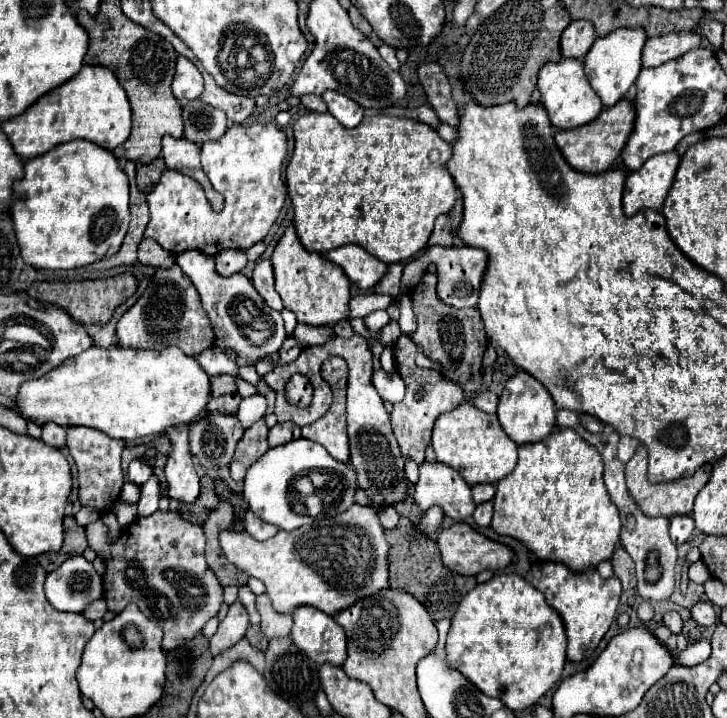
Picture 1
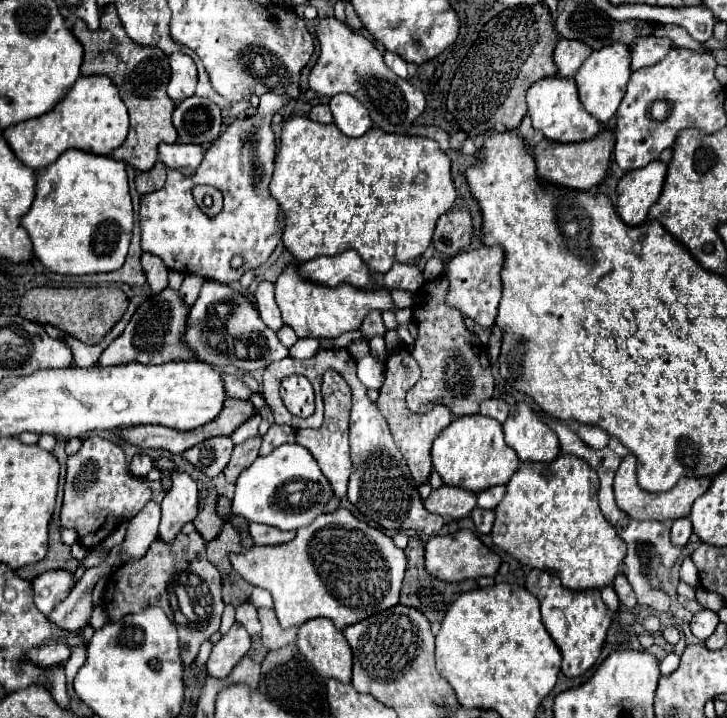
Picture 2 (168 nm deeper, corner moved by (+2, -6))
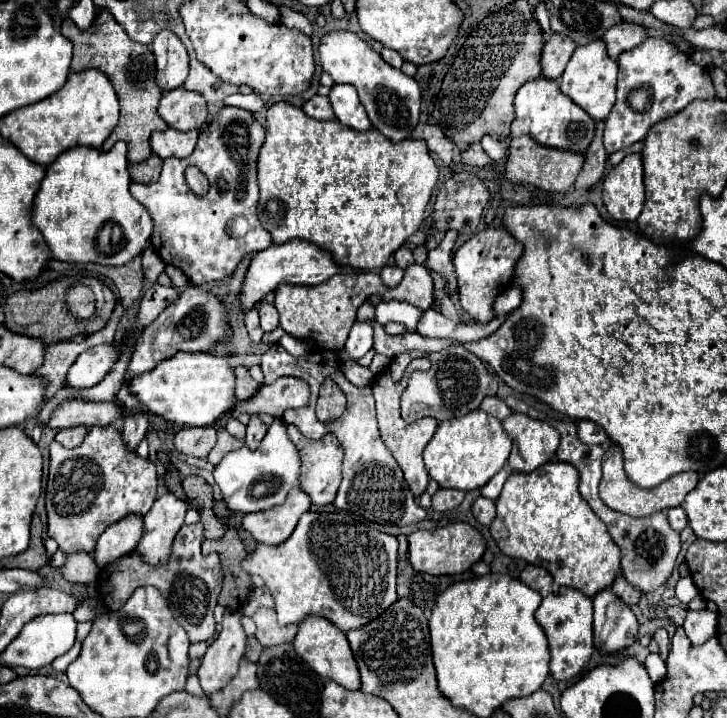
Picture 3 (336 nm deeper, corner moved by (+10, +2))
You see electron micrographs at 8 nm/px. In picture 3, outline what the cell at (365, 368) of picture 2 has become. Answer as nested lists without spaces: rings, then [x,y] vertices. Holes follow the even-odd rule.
[[[355,321],[349,331],[349,339],[345,343],[345,351],[353,359],[359,359],[371,347],[373,347],[373,325],[369,321]]]

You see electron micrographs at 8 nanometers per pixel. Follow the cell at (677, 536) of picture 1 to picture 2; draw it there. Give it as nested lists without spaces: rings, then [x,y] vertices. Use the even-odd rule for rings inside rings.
[[[687,517],[685,519],[675,519],[673,525],[671,525],[671,543],[675,547],[683,547],[689,541],[691,533],[693,533],[693,529],[691,529],[691,521]]]

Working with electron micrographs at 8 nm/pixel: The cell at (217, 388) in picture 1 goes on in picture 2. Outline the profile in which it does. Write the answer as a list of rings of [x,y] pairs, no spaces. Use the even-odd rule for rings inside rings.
[[[223,377],[223,383],[225,383],[225,393],[227,393],[227,397],[249,399],[251,389],[249,389],[239,377]]]

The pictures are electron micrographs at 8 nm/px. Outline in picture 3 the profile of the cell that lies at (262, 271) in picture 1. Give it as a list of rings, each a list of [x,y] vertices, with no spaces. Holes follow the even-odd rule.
[[[261,303],[259,317],[261,317],[261,329],[265,333],[273,331],[275,327],[279,327],[279,313],[277,313],[277,309],[271,303]]]

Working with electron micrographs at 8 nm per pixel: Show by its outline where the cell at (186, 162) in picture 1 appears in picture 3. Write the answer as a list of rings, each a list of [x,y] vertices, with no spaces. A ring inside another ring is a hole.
[[[173,127],[165,131],[155,131],[151,135],[151,147],[153,153],[157,153],[161,159],[165,157],[189,157],[197,145],[197,129],[191,131],[177,131]]]

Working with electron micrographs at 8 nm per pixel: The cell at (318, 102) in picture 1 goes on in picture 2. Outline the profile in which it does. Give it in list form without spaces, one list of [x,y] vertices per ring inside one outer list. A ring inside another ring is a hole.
[[[325,101],[319,103],[319,105],[315,105],[315,107],[311,109],[309,117],[311,117],[313,121],[319,121],[319,123],[331,123],[331,121],[333,121],[331,111],[329,111],[329,105],[327,105]]]

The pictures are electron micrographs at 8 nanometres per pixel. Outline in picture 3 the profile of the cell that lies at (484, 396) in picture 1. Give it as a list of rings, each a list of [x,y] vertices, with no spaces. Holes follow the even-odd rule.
[[[487,397],[487,399],[481,403],[481,409],[483,409],[485,413],[497,417],[499,421],[507,419],[507,417],[513,413],[513,411],[505,405],[505,401],[501,401],[501,399],[497,399],[497,397]]]

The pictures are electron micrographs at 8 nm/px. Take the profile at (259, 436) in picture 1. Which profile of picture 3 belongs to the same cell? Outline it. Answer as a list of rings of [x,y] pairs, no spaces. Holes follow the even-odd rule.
[[[221,427],[221,429],[217,431],[217,443],[215,443],[215,447],[211,449],[211,453],[207,455],[207,461],[209,461],[211,465],[217,465],[217,461],[221,461],[221,457],[223,457],[225,453],[235,451],[235,449],[239,449],[239,447],[243,447],[243,445],[245,445],[243,441],[237,441],[235,437],[229,437],[229,433]]]

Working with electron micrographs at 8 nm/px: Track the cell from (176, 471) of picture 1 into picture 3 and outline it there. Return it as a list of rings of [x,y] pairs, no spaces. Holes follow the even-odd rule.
[[[173,493],[159,497],[151,511],[143,517],[143,537],[139,539],[135,553],[149,565],[163,565],[169,561],[171,545],[177,531],[183,525],[187,503]]]

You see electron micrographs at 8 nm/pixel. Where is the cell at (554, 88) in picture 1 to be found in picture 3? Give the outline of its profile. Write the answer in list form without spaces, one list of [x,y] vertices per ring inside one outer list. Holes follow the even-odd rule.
[[[533,79],[527,81],[515,97],[515,113],[519,119],[529,121],[529,135],[545,147],[573,151],[573,153],[585,153],[595,137],[595,121],[569,97],[565,97],[559,91],[559,83],[553,79]]]

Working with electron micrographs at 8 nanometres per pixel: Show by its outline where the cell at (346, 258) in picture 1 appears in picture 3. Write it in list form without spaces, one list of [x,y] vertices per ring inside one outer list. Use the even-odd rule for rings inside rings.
[[[293,239],[293,241],[281,243],[281,245],[273,243],[271,247],[251,255],[251,263],[247,267],[247,273],[245,273],[245,279],[243,279],[243,285],[241,285],[241,293],[239,293],[239,309],[243,313],[247,313],[253,307],[259,307],[261,301],[269,293],[273,293],[277,289],[277,285],[281,285],[281,283],[317,285],[317,283],[327,281],[335,273],[339,273],[339,267],[331,259],[331,255],[321,251],[317,245],[313,245],[309,241]]]

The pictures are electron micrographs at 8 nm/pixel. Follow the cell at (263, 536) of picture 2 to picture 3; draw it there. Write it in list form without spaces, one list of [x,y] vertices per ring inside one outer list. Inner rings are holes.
[[[293,487],[281,505],[245,515],[243,527],[255,537],[257,543],[281,545],[291,537],[299,517],[309,511],[309,507],[309,497],[305,497],[299,487]]]

